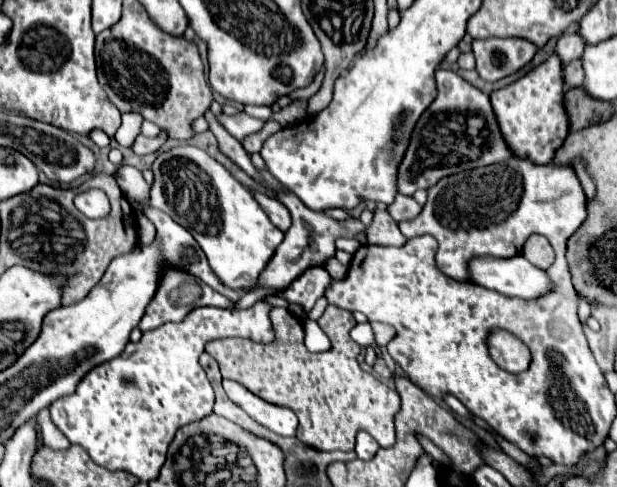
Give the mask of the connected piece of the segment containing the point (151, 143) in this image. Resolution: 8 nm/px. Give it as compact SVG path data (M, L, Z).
M165 131L161 133L161 137L157 137L157 139L147 139L145 135L139 135L137 137L137 141L135 141L135 145L133 145L133 151L137 153L137 155L147 155L147 153L155 153L155 151L159 151L161 149L161 145L167 141L167 135L165 135Z

